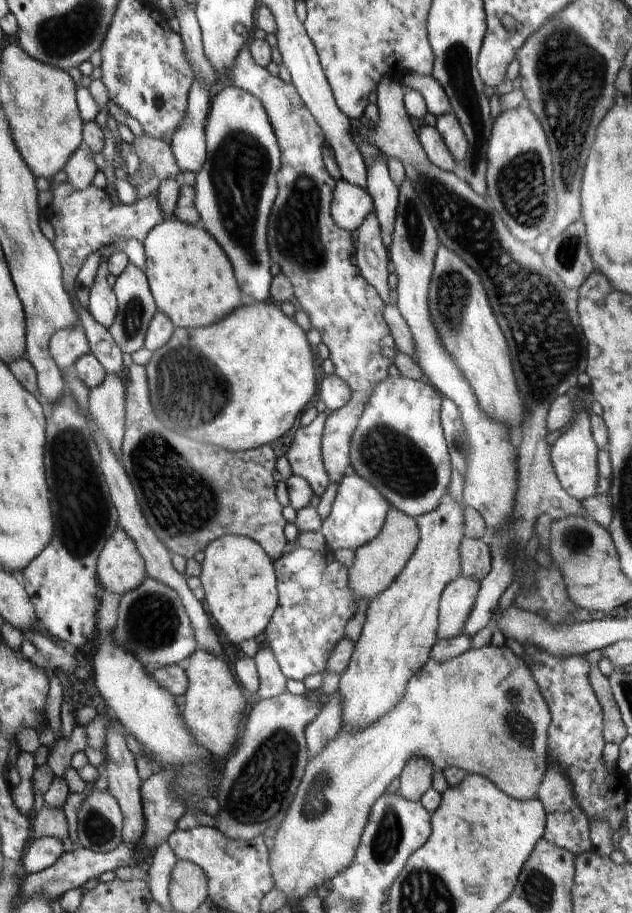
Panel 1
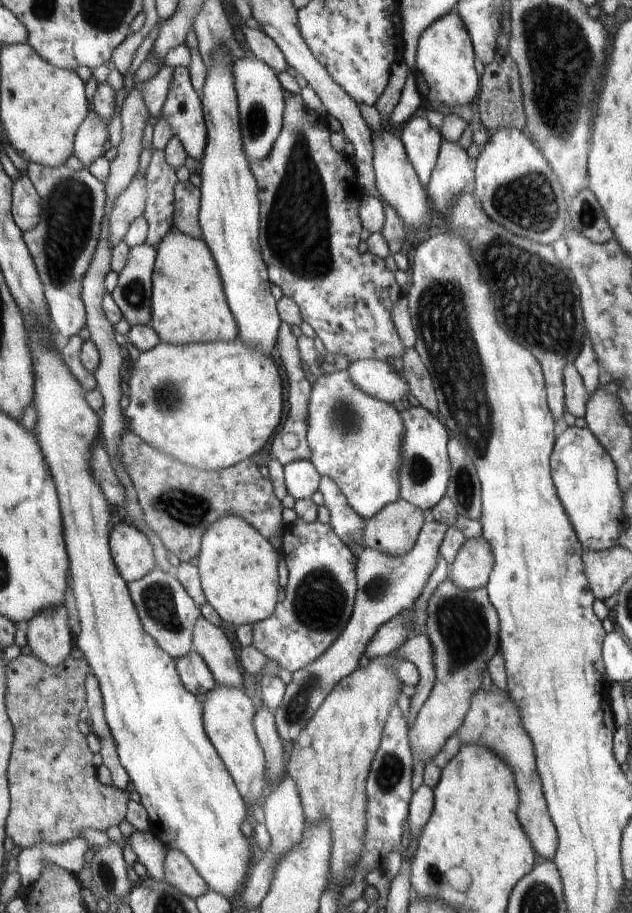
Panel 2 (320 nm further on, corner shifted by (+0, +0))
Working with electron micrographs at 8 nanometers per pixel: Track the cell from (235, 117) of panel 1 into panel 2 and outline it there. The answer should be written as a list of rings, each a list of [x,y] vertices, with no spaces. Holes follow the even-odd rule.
[[[249,53],[234,62],[232,74],[239,100],[239,126],[242,131],[244,154],[247,154],[250,163],[252,160],[264,160],[283,131],[284,92],[277,78],[278,74],[267,63]]]

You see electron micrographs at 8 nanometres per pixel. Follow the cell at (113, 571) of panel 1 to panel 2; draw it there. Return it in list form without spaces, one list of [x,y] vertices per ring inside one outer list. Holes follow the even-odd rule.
[[[116,524],[111,533],[111,555],[126,583],[140,581],[154,568],[155,548],[143,534],[131,524]]]

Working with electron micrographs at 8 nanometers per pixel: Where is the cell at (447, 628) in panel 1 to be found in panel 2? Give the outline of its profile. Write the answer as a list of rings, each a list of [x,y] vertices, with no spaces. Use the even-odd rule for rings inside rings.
[[[483,536],[468,539],[455,562],[449,565],[450,582],[460,590],[476,590],[486,587],[491,571],[495,567],[495,556]]]

